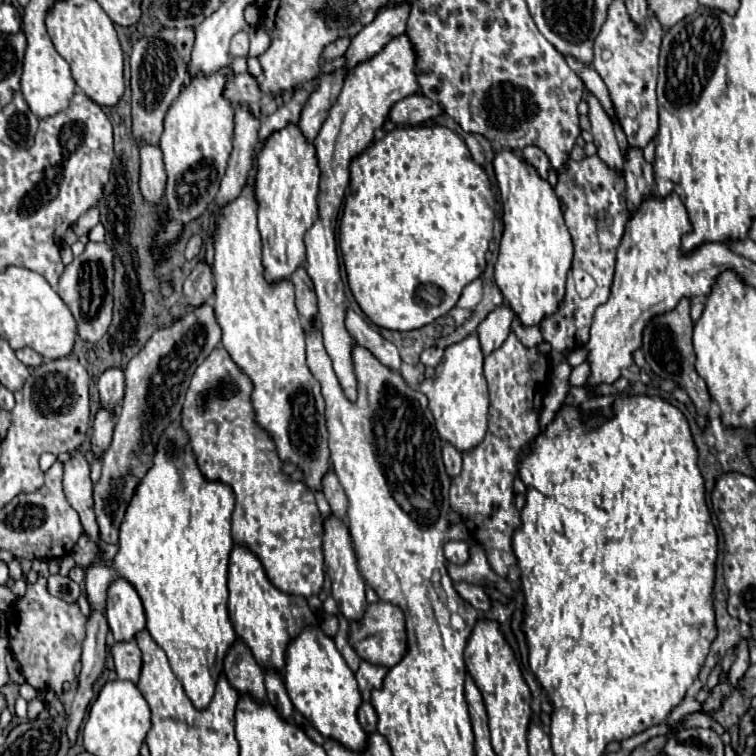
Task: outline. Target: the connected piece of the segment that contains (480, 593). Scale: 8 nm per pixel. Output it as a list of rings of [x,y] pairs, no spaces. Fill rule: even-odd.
[[[457,582],[457,584],[455,584],[455,590],[457,590],[457,594],[459,594],[465,602],[469,602],[475,610],[481,610],[481,612],[487,612],[487,610],[489,610],[491,600],[489,600],[485,588],[475,586],[475,584],[467,584],[467,582]]]

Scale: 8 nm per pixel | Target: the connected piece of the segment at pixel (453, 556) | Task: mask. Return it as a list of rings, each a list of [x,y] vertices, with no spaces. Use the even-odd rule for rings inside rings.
[[[449,540],[445,544],[445,558],[453,564],[465,564],[469,558],[469,544],[461,540]]]

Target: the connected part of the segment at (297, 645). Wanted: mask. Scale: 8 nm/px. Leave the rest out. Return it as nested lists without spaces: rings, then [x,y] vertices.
[[[309,626],[289,644],[283,672],[285,688],[295,710],[301,712],[323,738],[333,738],[343,748],[353,752],[367,750],[367,734],[357,720],[357,710],[363,700],[355,674],[345,664],[343,656],[335,648],[335,642],[325,636],[321,628]]]

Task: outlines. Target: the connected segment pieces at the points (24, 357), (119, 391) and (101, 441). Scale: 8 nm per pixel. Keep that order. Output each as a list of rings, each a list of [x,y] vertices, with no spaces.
[[[21,348],[19,352],[17,352],[17,358],[25,364],[25,366],[29,366],[29,368],[35,368],[35,366],[39,366],[43,360],[41,360],[41,356],[35,352],[35,350],[31,350],[31,348]]]
[[[115,368],[103,372],[97,380],[97,386],[99,386],[99,394],[101,394],[101,406],[107,406],[107,410],[115,412],[123,400],[123,392],[125,392],[123,372],[115,370]]]
[[[99,408],[99,412],[95,414],[95,422],[93,422],[93,452],[95,456],[101,456],[107,446],[111,444],[111,436],[113,436],[113,414]]]

